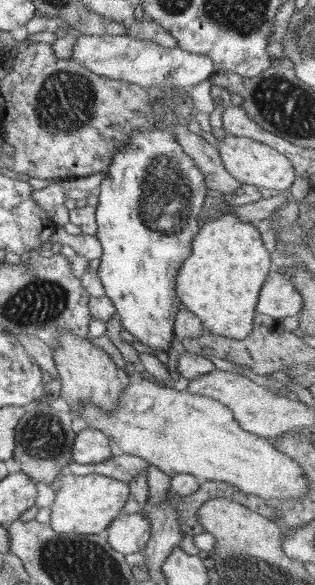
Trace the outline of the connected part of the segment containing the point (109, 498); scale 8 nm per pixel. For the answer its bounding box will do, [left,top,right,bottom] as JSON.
[49,472,129,534]

